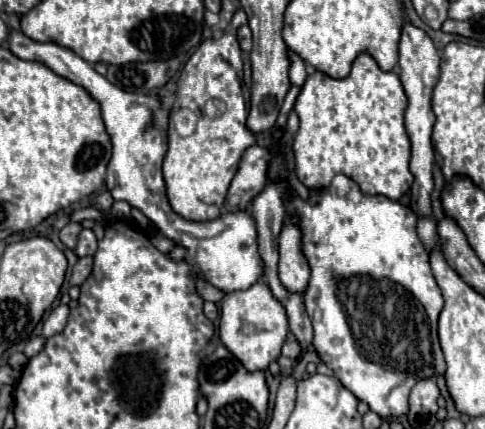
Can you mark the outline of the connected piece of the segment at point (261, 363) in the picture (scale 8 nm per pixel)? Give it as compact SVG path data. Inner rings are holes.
M257 281L245 291L233 291L223 297L219 337L225 347L245 365L247 371L267 369L271 361L281 355L281 345L287 337L289 325L285 307L273 297L267 283Z

